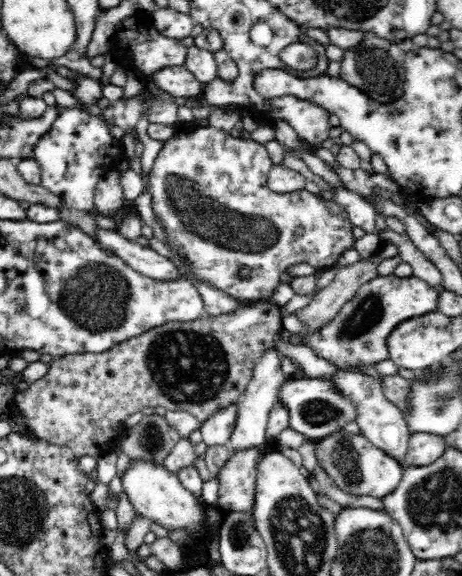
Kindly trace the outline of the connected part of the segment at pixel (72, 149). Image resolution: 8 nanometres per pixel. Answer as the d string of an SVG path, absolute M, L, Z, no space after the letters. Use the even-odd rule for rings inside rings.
M145 89L132 97L124 97L109 105L102 110L102 115L89 115L84 110L78 108L70 109L60 107L60 117L56 119L52 130L46 132L38 141L33 152L33 158L41 168L41 185L53 195L56 195L64 204L72 209L81 212L98 213L95 207L95 194L98 183L108 172L113 171L114 164L118 161L126 160L125 153L120 145L120 140L116 139L110 132L110 127L122 129L124 134L134 132L138 123L144 116L148 116L152 107L152 90Z

